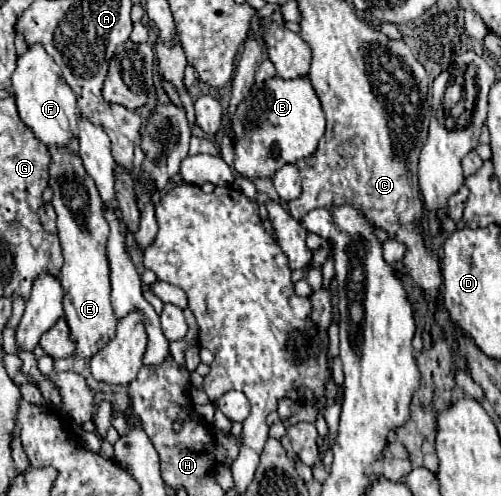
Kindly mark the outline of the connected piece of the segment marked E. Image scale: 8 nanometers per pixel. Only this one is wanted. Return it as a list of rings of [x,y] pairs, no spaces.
[[[49,148],[49,154],[49,188],[53,190],[51,204],[57,212],[57,234],[65,258],[59,274],[65,292],[65,320],[71,328],[71,338],[77,344],[75,352],[91,358],[115,336],[117,324],[109,298],[109,262],[105,254],[109,226],[103,218],[103,200],[99,200],[99,190],[95,188],[91,176],[87,176],[83,160],[69,148]]]

